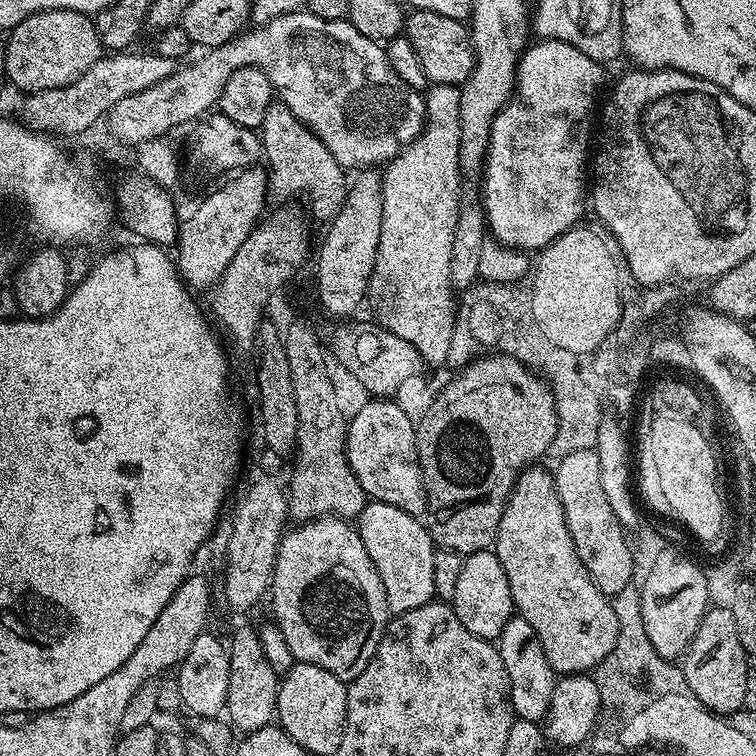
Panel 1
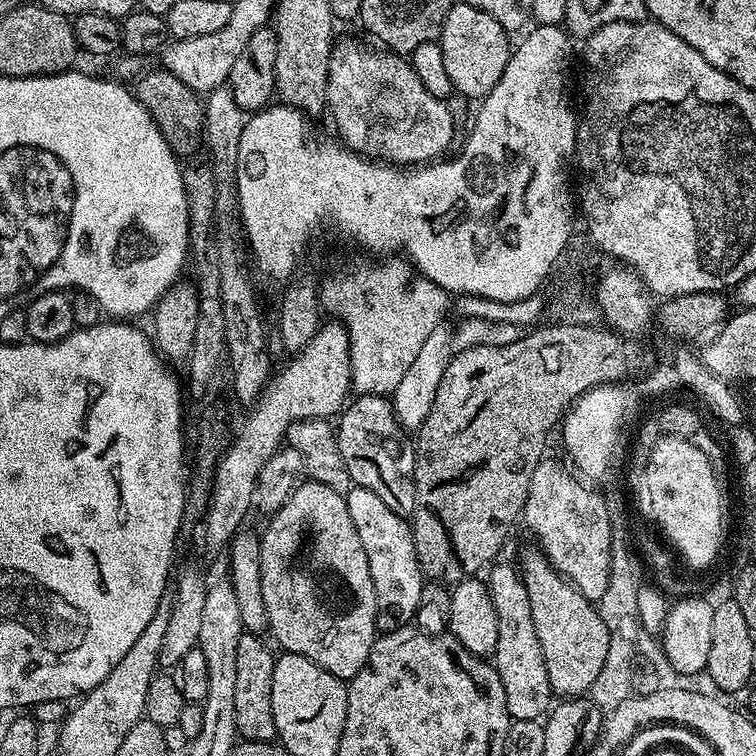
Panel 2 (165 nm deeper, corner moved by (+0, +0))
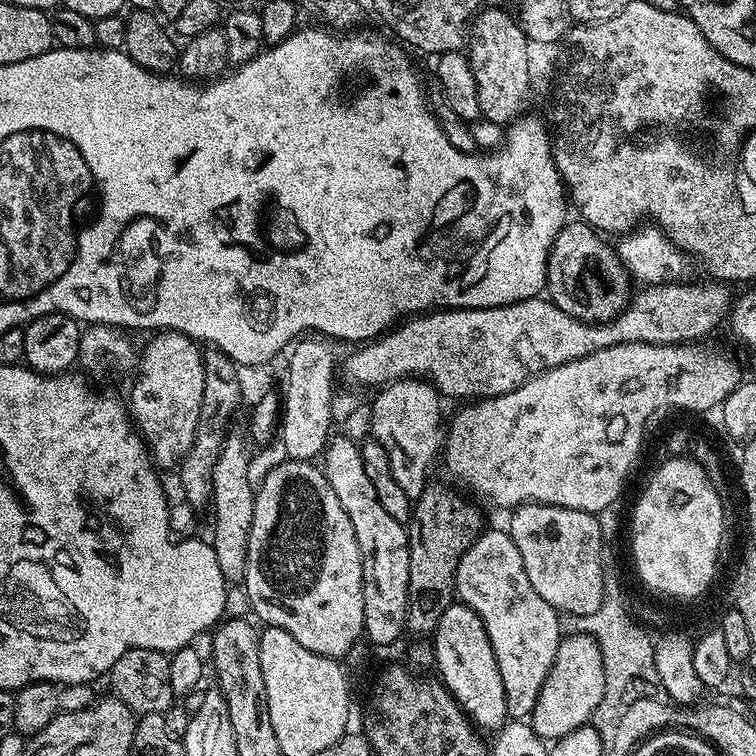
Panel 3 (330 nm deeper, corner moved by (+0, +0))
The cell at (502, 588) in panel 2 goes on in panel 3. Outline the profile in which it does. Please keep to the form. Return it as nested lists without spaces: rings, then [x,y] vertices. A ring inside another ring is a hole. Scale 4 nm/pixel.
[[[481,531],[462,554],[456,571],[456,596],[459,603],[465,604],[478,618],[482,618],[482,626],[486,626],[486,634],[490,638],[490,646],[494,646],[494,658],[498,662],[498,674],[502,674],[502,686],[506,694],[508,715],[513,720],[524,720],[531,717],[534,706],[538,702],[538,694],[546,682],[546,674],[550,674],[550,666],[554,666],[554,658],[558,654],[558,646],[562,639],[560,620],[550,602],[534,591],[530,586],[530,578],[526,578],[526,566],[522,566],[522,554],[518,554],[518,546],[508,537],[507,531]]]

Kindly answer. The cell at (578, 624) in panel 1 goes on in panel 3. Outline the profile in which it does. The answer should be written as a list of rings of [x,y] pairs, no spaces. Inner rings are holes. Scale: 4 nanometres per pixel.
[[[577,630],[573,636],[565,635],[558,646],[554,666],[550,666],[550,674],[546,674],[546,682],[532,711],[530,723],[533,730],[545,742],[555,742],[566,734],[585,727],[595,717],[598,702],[602,702],[605,690],[602,650],[598,650],[596,639],[583,630]]]

